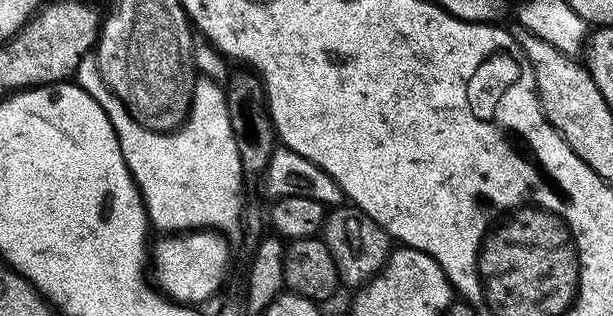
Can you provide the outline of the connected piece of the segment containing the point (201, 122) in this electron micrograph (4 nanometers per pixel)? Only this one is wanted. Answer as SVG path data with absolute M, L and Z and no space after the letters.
M92 51L80 59L80 67L76 67L73 80L108 115L112 127L116 131L116 139L120 143L120 151L124 155L124 163L128 163L128 171L133 175L138 189L142 192L142 202L146 204L146 216L149 224L154 225L162 235L188 233L196 229L212 229L223 235L231 235L238 229L242 221L242 183L244 176L240 161L240 152L236 147L233 135L232 119L229 118L227 90L212 78L199 76L194 83L194 98L190 100L190 114L178 129L171 133L157 133L132 119L132 115L124 107L124 103L104 83L104 75L100 75L100 63L97 52Z

